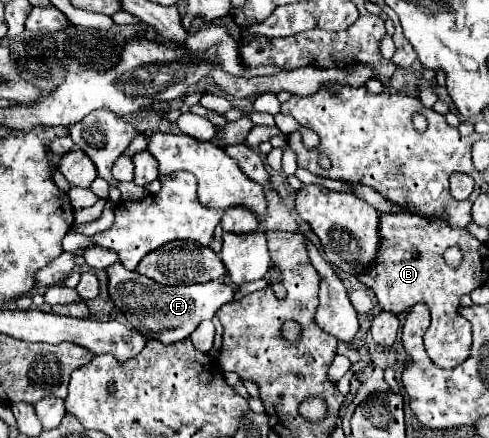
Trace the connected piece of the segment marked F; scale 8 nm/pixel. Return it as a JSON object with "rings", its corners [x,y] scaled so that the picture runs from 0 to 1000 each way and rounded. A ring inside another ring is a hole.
{"rings":[[[247,598],[227,603],[219,612],[223,630],[223,676],[231,694],[260,721],[268,744],[301,767],[301,776],[325,776],[329,785],[358,785],[366,776],[378,776],[407,735],[436,726],[436,717],[464,689],[472,689],[481,662],[472,648],[436,639],[419,648],[391,648],[391,653],[333,653],[317,639],[284,626],[280,616],[268,621],[252,612]]]}

